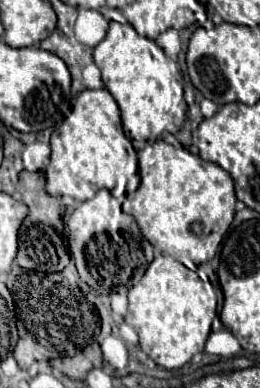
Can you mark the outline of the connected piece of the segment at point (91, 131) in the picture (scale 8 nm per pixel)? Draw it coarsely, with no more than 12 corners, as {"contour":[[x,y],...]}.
{"contour":[[107,89],[83,91],[51,135],[49,195],[107,189],[133,211],[139,151]]}

